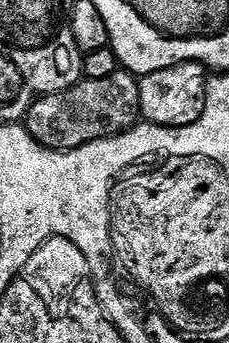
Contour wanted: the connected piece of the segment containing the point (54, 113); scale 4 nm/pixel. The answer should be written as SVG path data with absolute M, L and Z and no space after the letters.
M126 69L104 79L80 79L77 85L61 93L36 99L27 111L27 131L41 146L50 151L72 151L108 135L122 135L140 122L141 93L139 79Z

